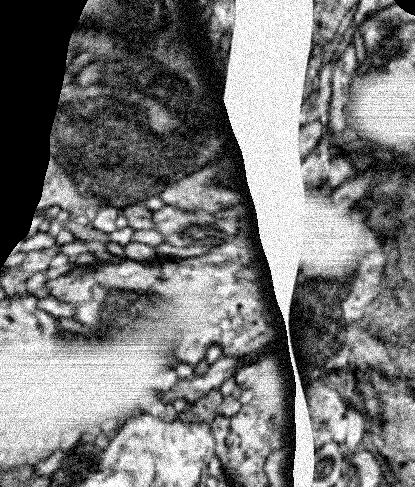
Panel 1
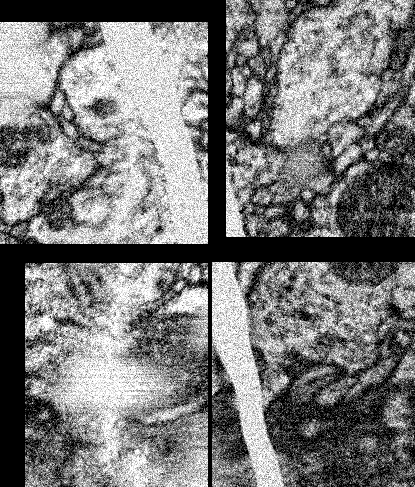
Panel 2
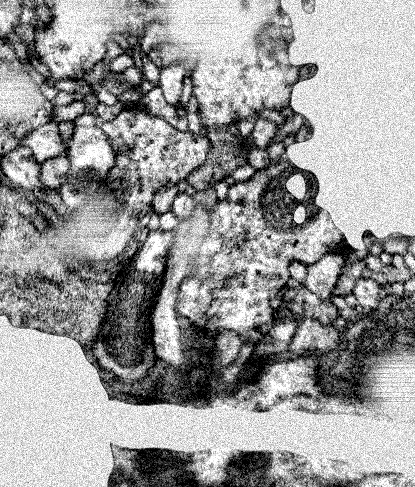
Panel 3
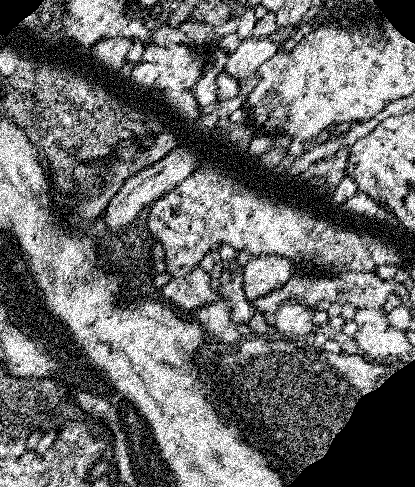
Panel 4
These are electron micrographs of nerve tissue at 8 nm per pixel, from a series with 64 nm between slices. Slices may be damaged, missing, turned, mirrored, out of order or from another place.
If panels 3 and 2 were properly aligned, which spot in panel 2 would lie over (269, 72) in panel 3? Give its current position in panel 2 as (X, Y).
(349, 74)

